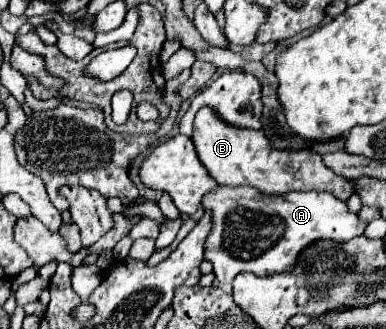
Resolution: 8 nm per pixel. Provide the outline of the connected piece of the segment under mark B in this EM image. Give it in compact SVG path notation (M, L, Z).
M201 108L193 122L193 144L199 160L219 184L247 184L267 194L291 190L353 190L351 182L327 168L313 152L281 152L271 148L261 130L237 128L217 116L213 108Z

